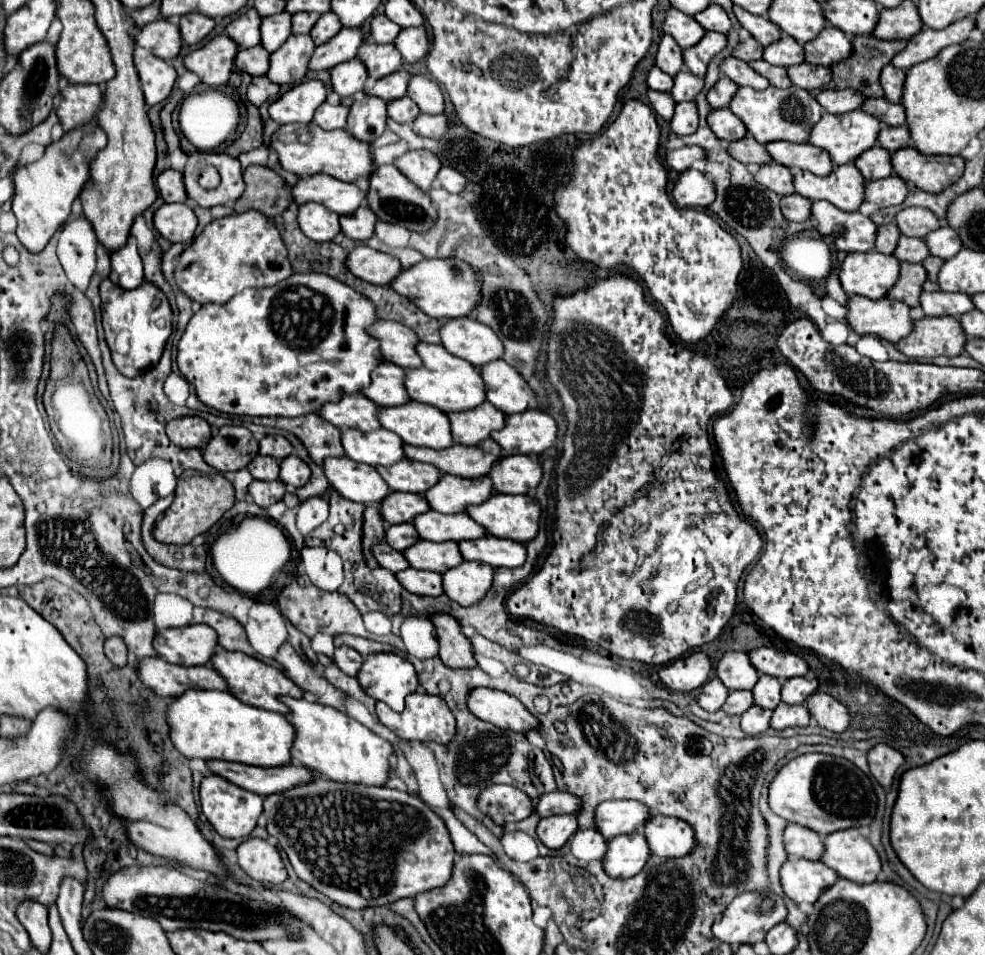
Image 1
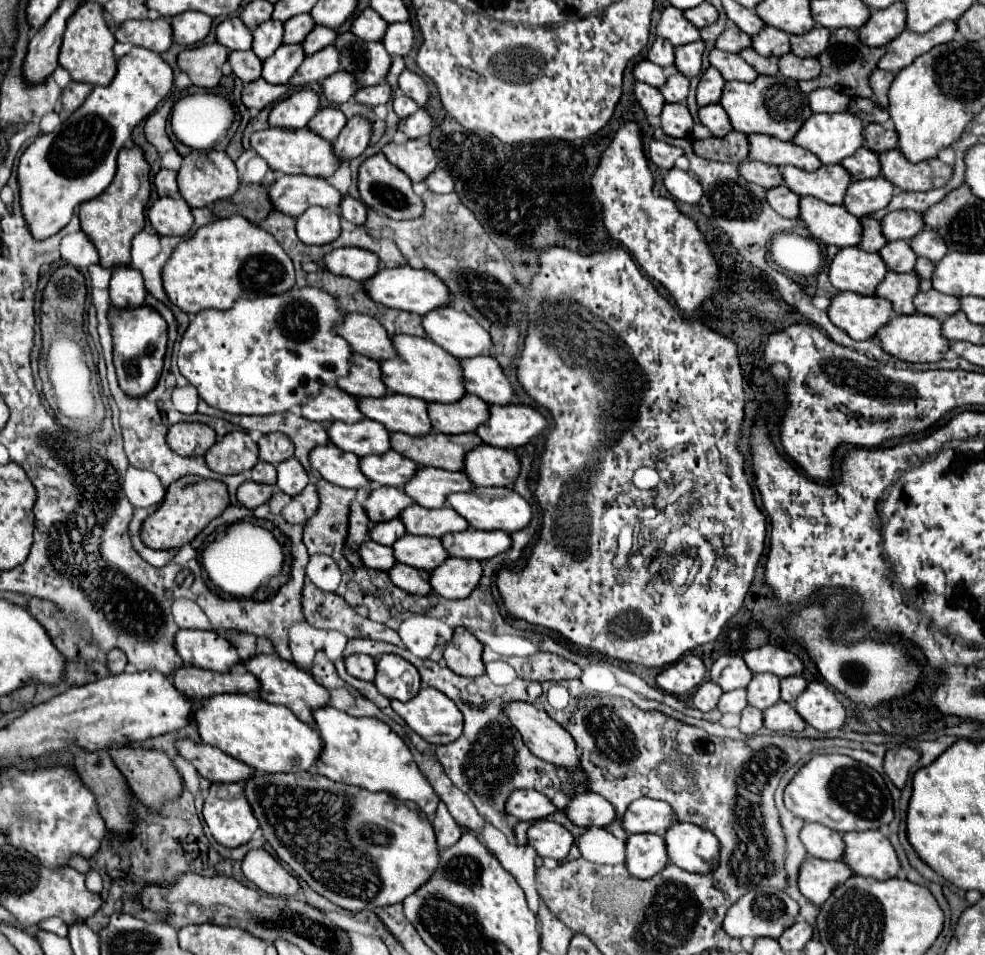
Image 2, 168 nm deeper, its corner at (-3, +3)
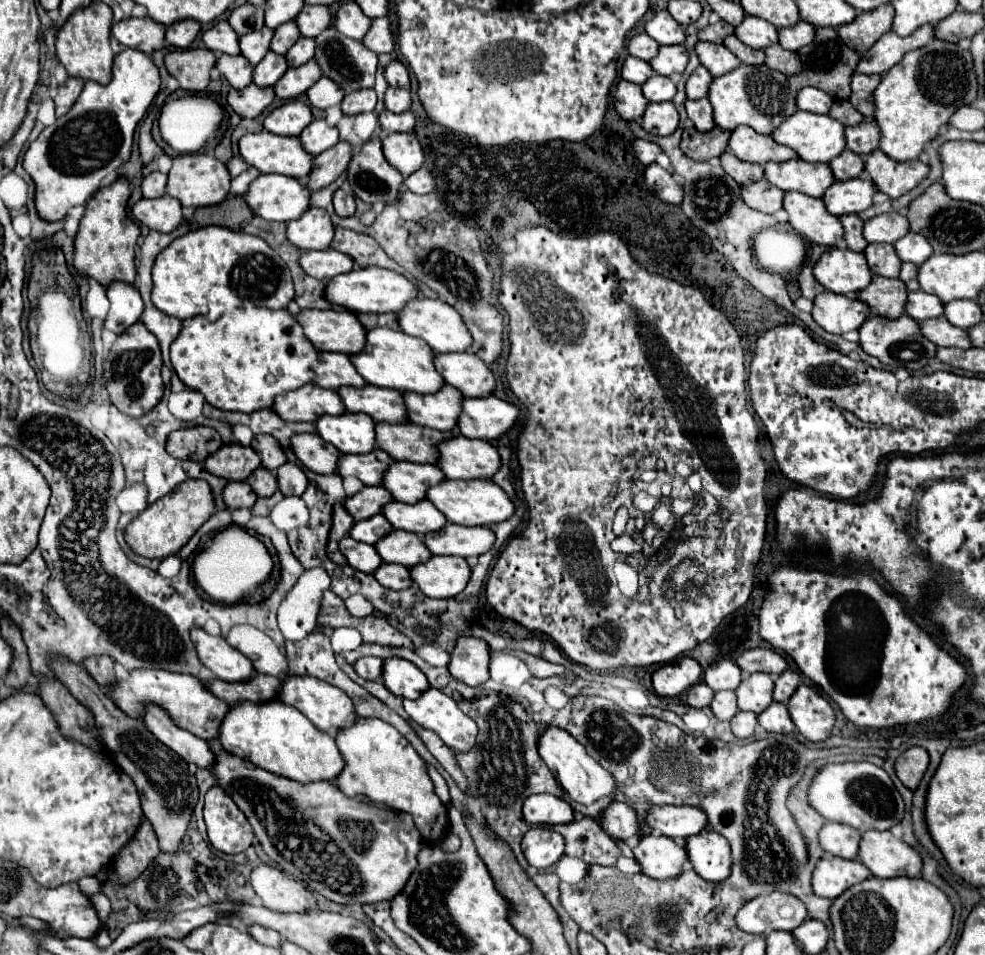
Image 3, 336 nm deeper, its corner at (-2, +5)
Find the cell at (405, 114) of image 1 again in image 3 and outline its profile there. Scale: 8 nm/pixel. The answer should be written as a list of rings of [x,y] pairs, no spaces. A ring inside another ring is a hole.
[[[387,88],[385,90],[385,108],[399,114],[399,112],[405,112],[409,110],[411,106],[411,96],[409,96],[409,90],[403,90],[403,88]]]

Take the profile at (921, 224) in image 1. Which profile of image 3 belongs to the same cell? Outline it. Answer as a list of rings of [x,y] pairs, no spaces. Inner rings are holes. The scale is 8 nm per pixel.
[[[897,212],[875,216],[863,224],[863,238],[867,242],[895,244],[905,234],[907,234],[907,218]]]

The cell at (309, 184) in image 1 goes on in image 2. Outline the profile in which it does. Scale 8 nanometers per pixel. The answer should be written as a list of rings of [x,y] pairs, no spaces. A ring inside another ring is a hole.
[[[278,176],[270,188],[270,200],[276,210],[298,218],[310,206],[336,208],[342,202],[342,194],[320,176]]]

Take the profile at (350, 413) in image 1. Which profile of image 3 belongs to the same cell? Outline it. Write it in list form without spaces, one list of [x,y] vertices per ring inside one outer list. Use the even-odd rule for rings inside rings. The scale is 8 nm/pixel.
[[[305,384],[297,390],[277,396],[273,410],[287,422],[315,422],[325,414],[343,414],[343,402],[335,390],[319,388],[315,384]]]

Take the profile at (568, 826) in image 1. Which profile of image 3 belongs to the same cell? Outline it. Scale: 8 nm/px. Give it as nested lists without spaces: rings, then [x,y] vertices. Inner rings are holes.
[[[533,828],[523,836],[521,842],[525,860],[529,866],[535,866],[539,870],[551,868],[565,850],[565,840],[561,834],[547,830],[547,828]]]

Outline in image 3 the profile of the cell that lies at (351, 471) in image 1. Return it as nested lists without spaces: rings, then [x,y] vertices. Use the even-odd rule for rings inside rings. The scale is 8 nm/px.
[[[295,434],[291,438],[291,448],[303,466],[317,474],[333,474],[337,468],[339,450],[335,450],[317,434]]]

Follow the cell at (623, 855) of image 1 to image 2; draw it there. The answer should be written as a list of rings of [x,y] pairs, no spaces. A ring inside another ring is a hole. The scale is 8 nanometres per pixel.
[[[630,834],[626,840],[626,868],[634,878],[652,878],[668,862],[664,840],[656,834]]]

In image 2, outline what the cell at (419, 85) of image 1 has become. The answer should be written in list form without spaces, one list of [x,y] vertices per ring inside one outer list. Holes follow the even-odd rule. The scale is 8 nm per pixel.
[[[404,70],[398,78],[398,88],[404,96],[410,96],[420,108],[428,106],[428,100],[430,100],[430,88],[428,84],[424,82],[424,78],[416,72],[410,72],[410,70]]]

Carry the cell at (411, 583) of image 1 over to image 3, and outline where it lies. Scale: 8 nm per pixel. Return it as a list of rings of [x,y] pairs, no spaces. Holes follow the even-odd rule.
[[[381,564],[373,576],[381,586],[389,590],[403,590],[411,586],[409,570],[403,568],[401,564]]]

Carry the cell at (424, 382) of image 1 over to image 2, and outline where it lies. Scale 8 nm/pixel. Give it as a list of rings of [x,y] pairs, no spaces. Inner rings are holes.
[[[396,334],[394,344],[398,348],[398,356],[392,360],[380,362],[382,372],[384,372],[384,384],[388,384],[392,392],[414,396],[426,402],[442,402],[442,404],[458,402],[466,394],[460,360],[448,354],[436,342],[428,338]]]

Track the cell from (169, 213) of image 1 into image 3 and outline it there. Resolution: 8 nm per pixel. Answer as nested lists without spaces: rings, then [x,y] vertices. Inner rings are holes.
[[[161,196],[153,200],[143,198],[131,208],[131,214],[135,220],[157,232],[173,232],[177,226],[183,224],[181,204],[179,200],[169,196]]]

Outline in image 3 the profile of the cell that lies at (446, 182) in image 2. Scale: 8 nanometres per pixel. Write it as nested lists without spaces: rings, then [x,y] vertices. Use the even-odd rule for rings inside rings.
[[[419,168],[411,176],[407,176],[403,184],[415,194],[429,194],[435,186],[435,180],[431,180],[431,172],[427,172],[427,168]]]

